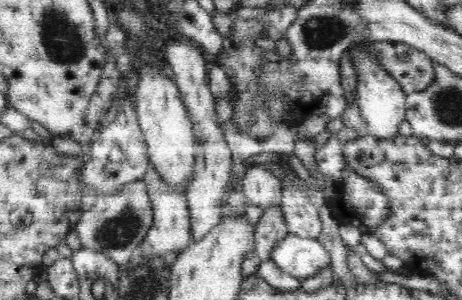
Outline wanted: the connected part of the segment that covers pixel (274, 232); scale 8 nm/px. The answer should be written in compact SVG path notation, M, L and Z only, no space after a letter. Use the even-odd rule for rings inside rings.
M281 206L269 207L256 226L256 251L261 260L268 260L278 240L289 234Z

